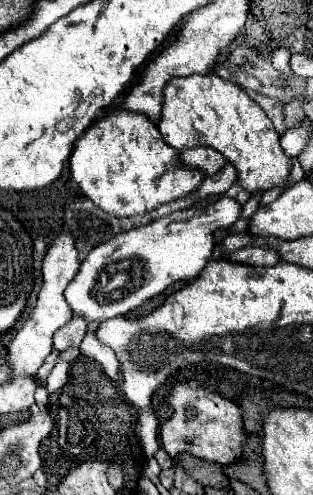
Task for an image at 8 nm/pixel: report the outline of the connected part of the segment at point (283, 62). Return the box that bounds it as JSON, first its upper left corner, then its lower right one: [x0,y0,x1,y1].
[271,48,293,78]

